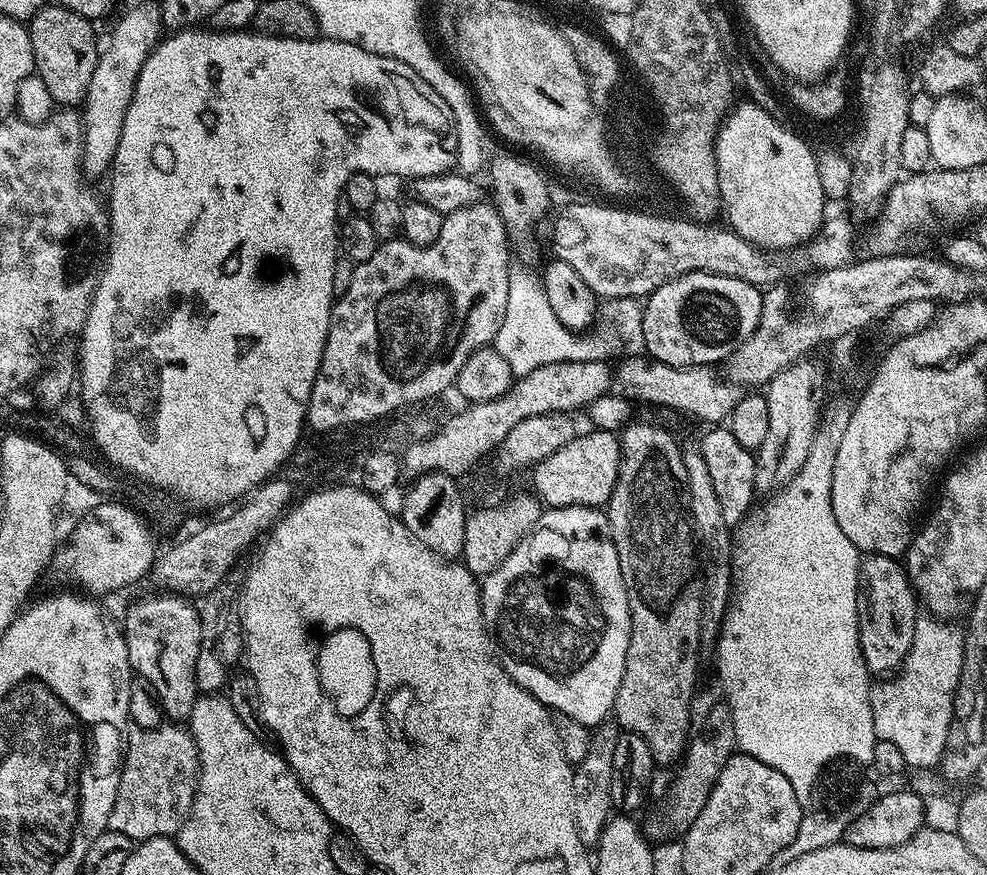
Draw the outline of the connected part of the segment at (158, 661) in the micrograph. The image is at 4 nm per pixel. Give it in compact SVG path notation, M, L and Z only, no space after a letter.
M160 594L157 600L140 600L128 608L122 620L122 631L129 649L144 652L144 668L142 674L153 684L160 695L160 705L164 707L164 715L169 721L184 722L191 717L192 707L198 695L196 686L196 663L200 649L200 616L196 613L196 604L172 594Z

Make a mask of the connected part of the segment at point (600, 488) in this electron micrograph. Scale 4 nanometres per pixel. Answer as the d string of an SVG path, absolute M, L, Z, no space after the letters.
M589 431L585 436L573 436L566 446L535 466L535 491L548 508L600 508L611 498L616 479L622 476L620 440L614 432Z

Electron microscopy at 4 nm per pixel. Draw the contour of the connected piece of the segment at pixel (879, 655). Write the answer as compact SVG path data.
M865 555L860 562L856 609L860 627L860 649L869 673L892 674L903 664L914 642L917 593L905 565L894 556Z

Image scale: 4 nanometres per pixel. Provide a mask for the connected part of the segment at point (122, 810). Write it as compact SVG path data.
M165 722L159 728L138 728L133 727L132 733L126 736L126 751L122 756L122 767L120 770L120 781L118 782L118 790L114 798L114 810L110 810L110 818L108 819L108 830L117 831L118 834L124 834L131 842L139 842L141 840L149 840L150 838L158 838L166 836L175 837L180 831L180 827L188 820L188 815L192 809L192 803L196 797L196 778L200 771L200 751L196 749L196 742L192 739L191 731L187 727L177 726L172 722Z

